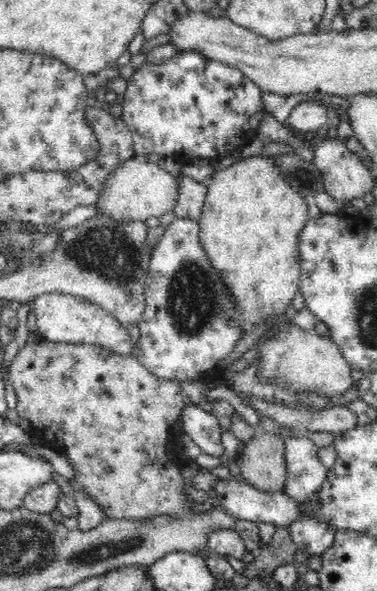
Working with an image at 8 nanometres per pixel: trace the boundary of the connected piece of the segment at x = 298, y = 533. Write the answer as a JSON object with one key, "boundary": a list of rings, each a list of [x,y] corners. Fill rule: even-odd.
{"boundary":[[[305,514],[287,528],[299,550],[318,555],[333,544],[336,535],[336,529],[331,524],[319,522],[314,514]]]}

